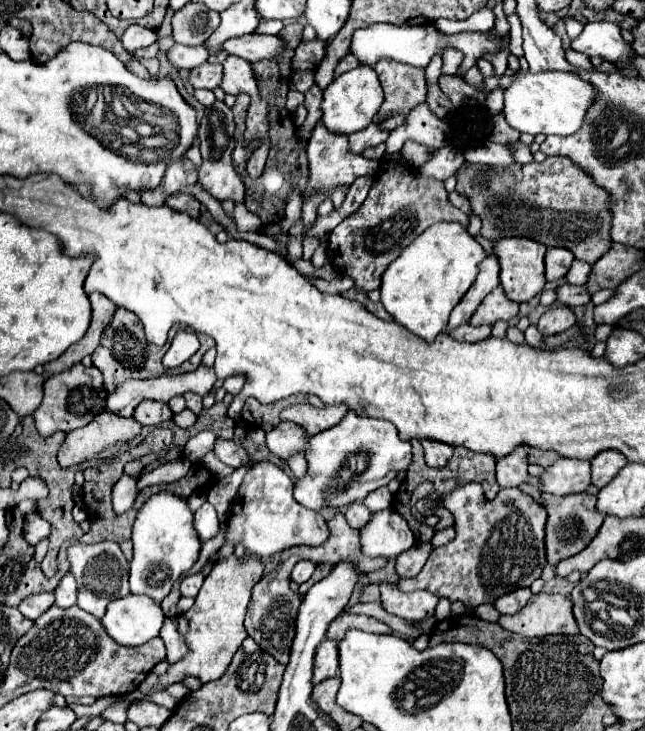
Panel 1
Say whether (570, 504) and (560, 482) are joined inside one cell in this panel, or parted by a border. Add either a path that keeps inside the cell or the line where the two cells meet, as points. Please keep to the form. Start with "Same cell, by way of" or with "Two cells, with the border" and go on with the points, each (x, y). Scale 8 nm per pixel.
Two cells, with the border (543, 493), (548, 493), (559, 497), (562, 497), (563, 495), (582, 493)

